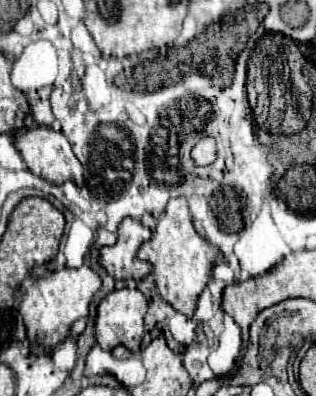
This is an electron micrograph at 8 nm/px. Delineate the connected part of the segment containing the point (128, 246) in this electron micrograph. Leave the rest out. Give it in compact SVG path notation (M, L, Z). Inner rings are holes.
M123 218L119 224L119 236L113 246L101 248L99 264L115 280L141 280L151 272L149 262L137 260L137 250L151 238L151 230L133 218Z

